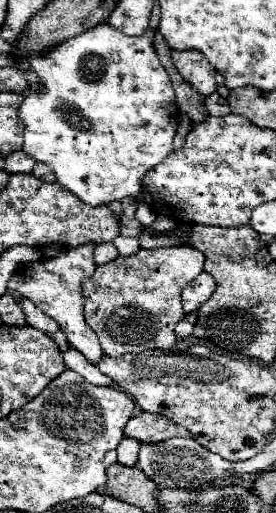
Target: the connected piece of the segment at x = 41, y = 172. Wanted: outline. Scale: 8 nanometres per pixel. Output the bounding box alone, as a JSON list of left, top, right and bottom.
[33,162,55,182]

